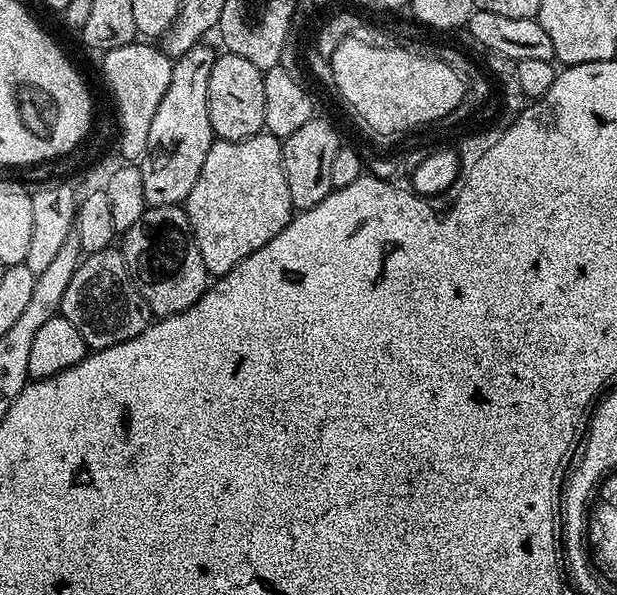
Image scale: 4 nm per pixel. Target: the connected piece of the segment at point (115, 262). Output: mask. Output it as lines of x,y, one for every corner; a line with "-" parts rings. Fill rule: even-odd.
118,248
92,252
83,257
76,272
72,272
72,281
69,282
68,289
64,292
60,314
68,320
68,324
74,325
76,332
80,332
80,336
84,336
86,345
91,351
112,348
112,344
132,340
132,336
140,336
140,332
144,332
144,328
152,321
150,306
134,287
134,281
130,279
122,251

